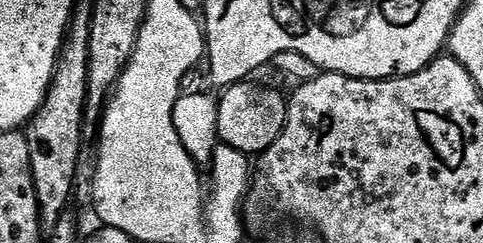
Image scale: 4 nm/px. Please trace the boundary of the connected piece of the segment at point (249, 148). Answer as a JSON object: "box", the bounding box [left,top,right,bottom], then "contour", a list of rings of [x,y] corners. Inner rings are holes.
{"box":[217,81,289,157],"contour":[[[257,81],[235,83],[224,88],[217,108],[219,109],[218,140],[230,151],[241,151],[250,157],[260,156],[281,136],[287,121],[289,104],[286,96],[280,95],[273,87],[264,87]]]}

